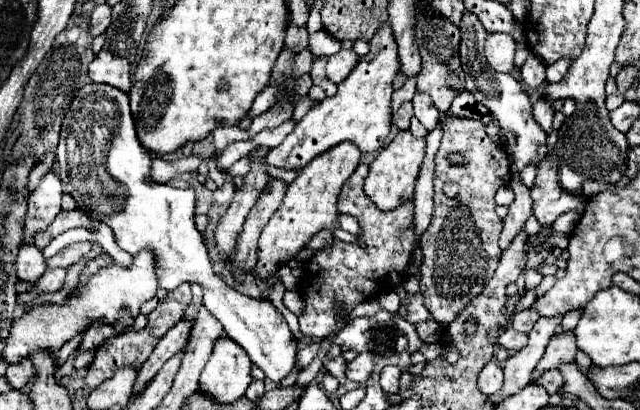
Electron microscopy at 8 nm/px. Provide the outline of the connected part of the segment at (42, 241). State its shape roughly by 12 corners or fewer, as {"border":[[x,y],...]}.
{"border":[[80,210],[60,212],[34,244],[42,250],[68,228],[92,230],[94,222]]}

